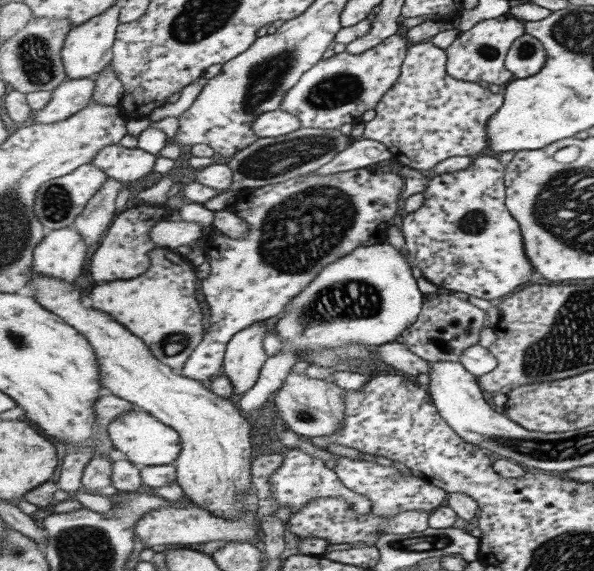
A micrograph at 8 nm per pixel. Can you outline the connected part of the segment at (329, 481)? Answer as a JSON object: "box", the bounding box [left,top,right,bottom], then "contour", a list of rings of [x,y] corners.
{"box":[272,448,372,514],"contour":[[[292,448],[284,451],[285,458],[282,466],[272,474],[272,491],[274,497],[278,499],[278,505],[289,506],[291,512],[298,512],[304,509],[304,505],[318,499],[320,497],[344,497],[356,514],[370,513],[372,511],[372,501],[366,495],[354,492],[348,488],[342,479],[338,476],[335,469],[330,469],[326,466],[326,461],[320,457],[314,457],[302,451],[300,448]]]}

